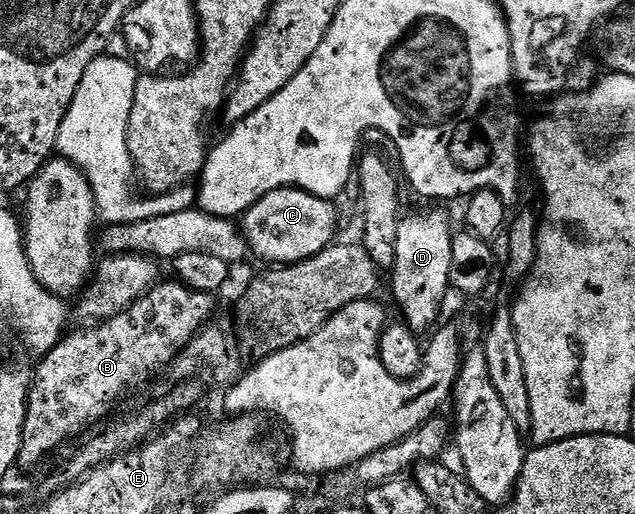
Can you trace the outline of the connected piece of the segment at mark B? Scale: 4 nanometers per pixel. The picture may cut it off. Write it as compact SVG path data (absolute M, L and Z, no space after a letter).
M160 280L142 294L125 312L107 318L103 322L84 325L84 330L64 333L57 345L42 355L43 358L33 370L31 395L27 397L27 415L23 447L19 453L18 465L35 466L43 462L54 450L59 450L70 438L75 438L86 426L103 418L134 386L154 376L158 370L172 365L186 350L192 338L208 325L215 310L216 295L197 292L178 280Z

